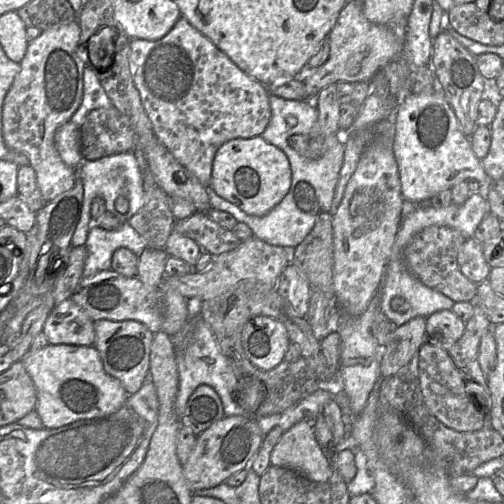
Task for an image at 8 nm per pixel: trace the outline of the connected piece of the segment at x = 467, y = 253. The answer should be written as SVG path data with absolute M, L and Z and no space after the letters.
M474 238L467 239L460 248L458 263L461 272L477 285L489 277L491 268L484 258L482 244Z

